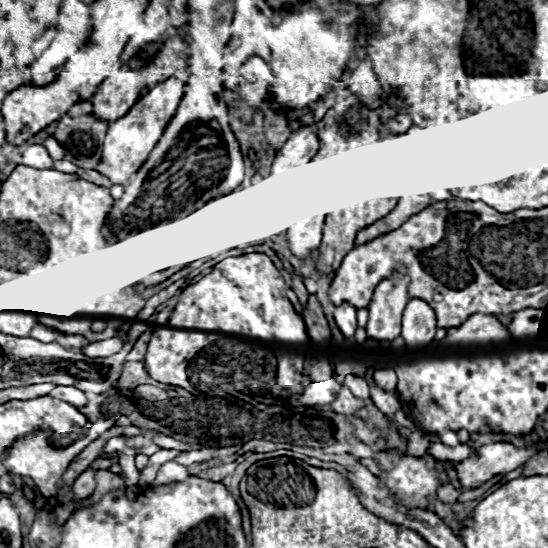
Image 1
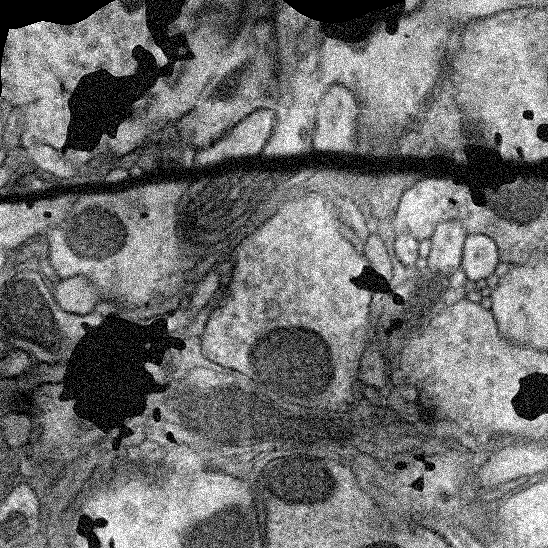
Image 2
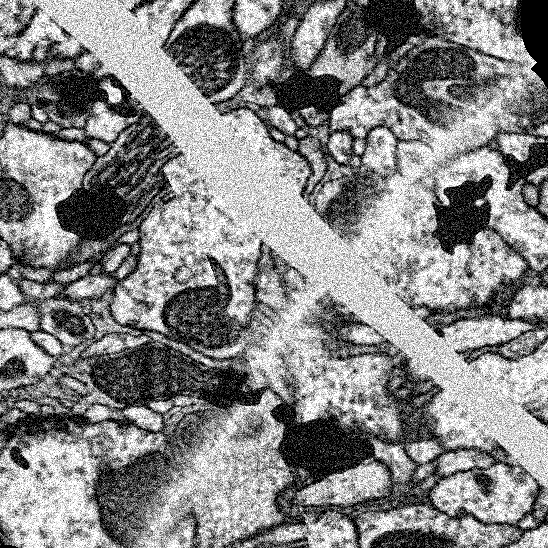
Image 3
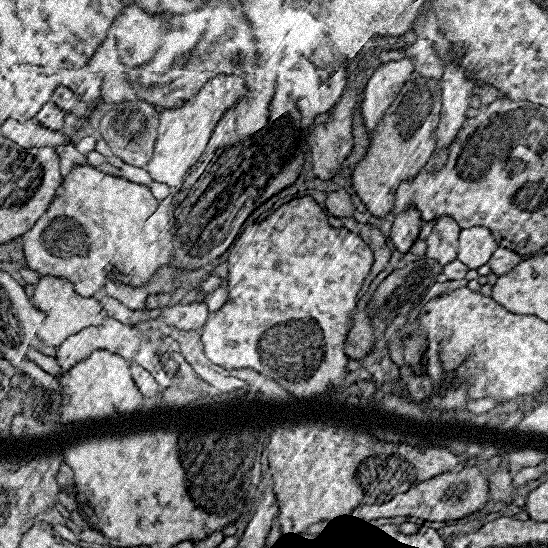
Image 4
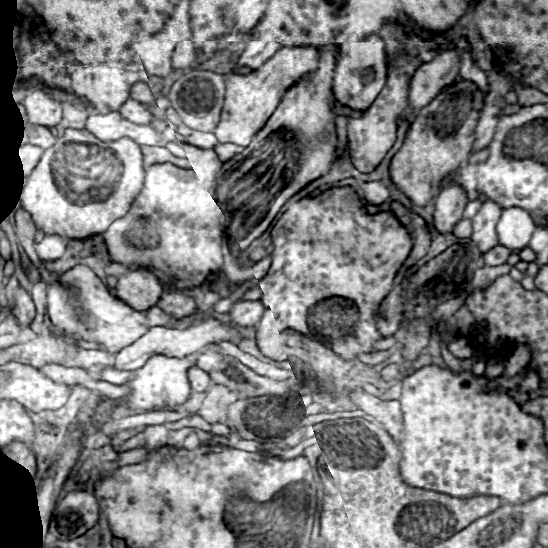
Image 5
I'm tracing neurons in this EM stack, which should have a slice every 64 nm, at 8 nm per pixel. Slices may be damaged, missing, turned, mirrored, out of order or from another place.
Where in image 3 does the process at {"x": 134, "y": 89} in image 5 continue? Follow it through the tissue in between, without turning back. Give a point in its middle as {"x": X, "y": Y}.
{"x": 9, "y": 72}

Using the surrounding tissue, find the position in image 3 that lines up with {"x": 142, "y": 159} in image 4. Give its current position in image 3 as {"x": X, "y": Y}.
{"x": 80, "y": 122}

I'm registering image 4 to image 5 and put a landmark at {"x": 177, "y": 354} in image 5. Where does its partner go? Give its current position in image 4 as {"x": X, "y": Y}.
{"x": 125, "y": 352}

